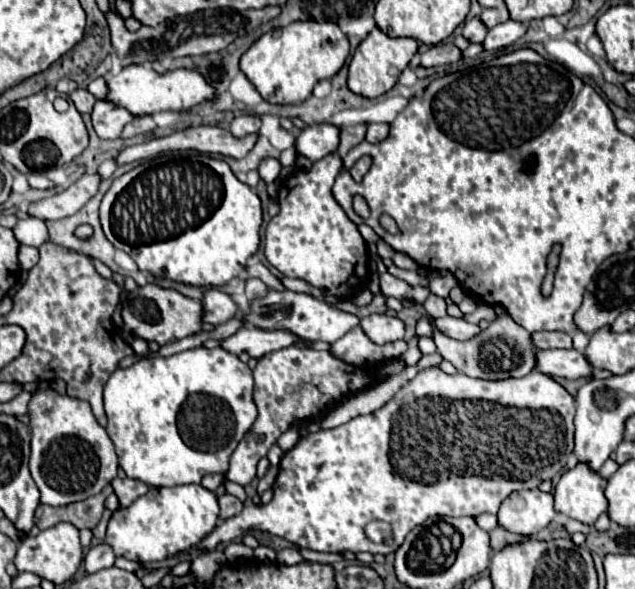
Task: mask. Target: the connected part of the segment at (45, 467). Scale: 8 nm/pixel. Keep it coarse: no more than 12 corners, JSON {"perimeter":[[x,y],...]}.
{"perimeter":[[33,392],[29,470],[41,504],[99,494],[117,454],[91,406]]}

